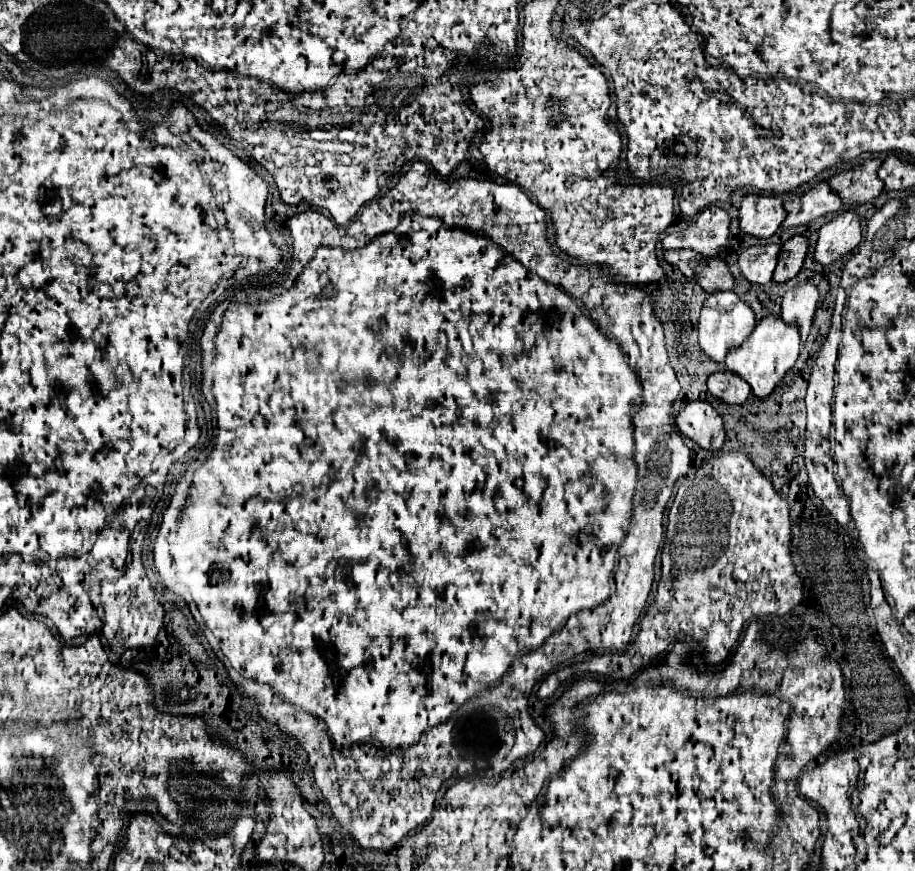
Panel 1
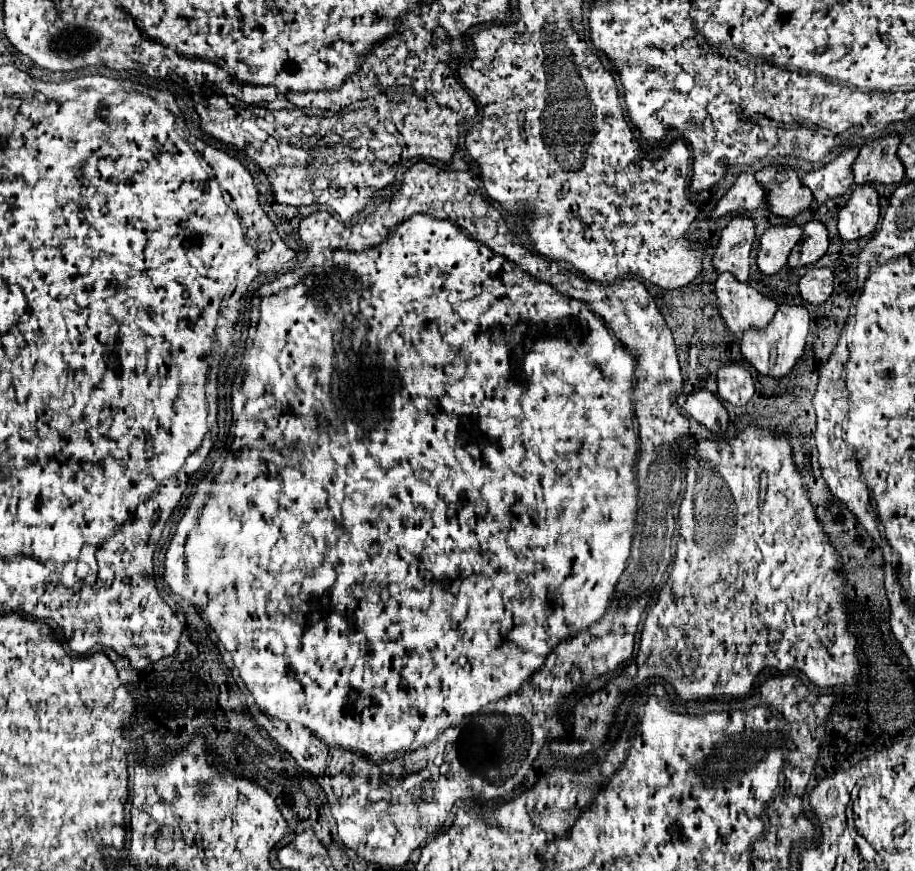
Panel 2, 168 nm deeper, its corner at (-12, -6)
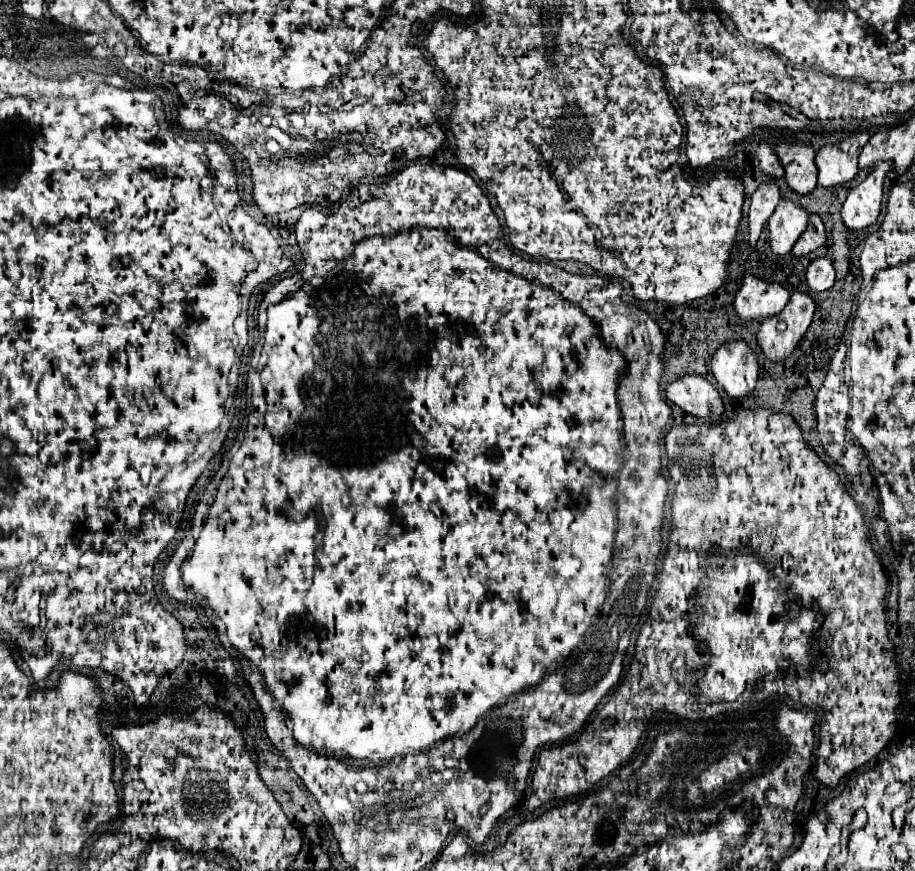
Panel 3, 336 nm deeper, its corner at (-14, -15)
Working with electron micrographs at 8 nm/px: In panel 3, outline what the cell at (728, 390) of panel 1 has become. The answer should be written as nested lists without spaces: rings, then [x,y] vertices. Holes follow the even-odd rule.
[[[744,340],[726,342],[712,358],[712,374],[730,398],[744,398],[756,386],[758,362]]]

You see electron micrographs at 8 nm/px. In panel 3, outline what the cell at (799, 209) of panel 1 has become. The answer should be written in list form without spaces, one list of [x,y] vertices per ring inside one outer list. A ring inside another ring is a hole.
[[[858,132],[834,146],[824,146],[816,154],[818,184],[824,188],[834,188],[854,180],[858,174],[858,156],[868,142],[868,132]]]

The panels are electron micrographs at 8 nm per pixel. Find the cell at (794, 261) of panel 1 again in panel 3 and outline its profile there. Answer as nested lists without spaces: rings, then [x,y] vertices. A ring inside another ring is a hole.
[[[810,216],[808,228],[806,232],[800,236],[800,240],[794,244],[792,248],[792,256],[800,258],[800,256],[808,256],[810,252],[814,252],[816,248],[826,244],[826,230],[824,224],[820,220],[820,216]]]

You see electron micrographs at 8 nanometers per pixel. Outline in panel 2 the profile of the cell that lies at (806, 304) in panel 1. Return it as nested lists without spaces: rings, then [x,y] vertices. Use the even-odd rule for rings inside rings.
[[[814,267],[800,277],[800,295],[808,303],[824,303],[834,287],[834,273],[828,267]]]

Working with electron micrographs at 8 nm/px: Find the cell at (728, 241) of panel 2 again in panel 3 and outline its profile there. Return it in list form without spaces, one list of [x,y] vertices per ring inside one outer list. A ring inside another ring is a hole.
[[[774,182],[762,184],[750,198],[750,210],[748,210],[748,242],[750,246],[756,246],[762,226],[768,222],[770,214],[776,210],[780,202],[780,192]]]

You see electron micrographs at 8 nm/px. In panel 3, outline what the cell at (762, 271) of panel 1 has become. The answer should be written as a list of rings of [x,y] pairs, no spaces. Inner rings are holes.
[[[780,200],[776,212],[768,220],[770,248],[774,254],[784,256],[792,252],[792,246],[808,226],[808,214],[790,200]]]

